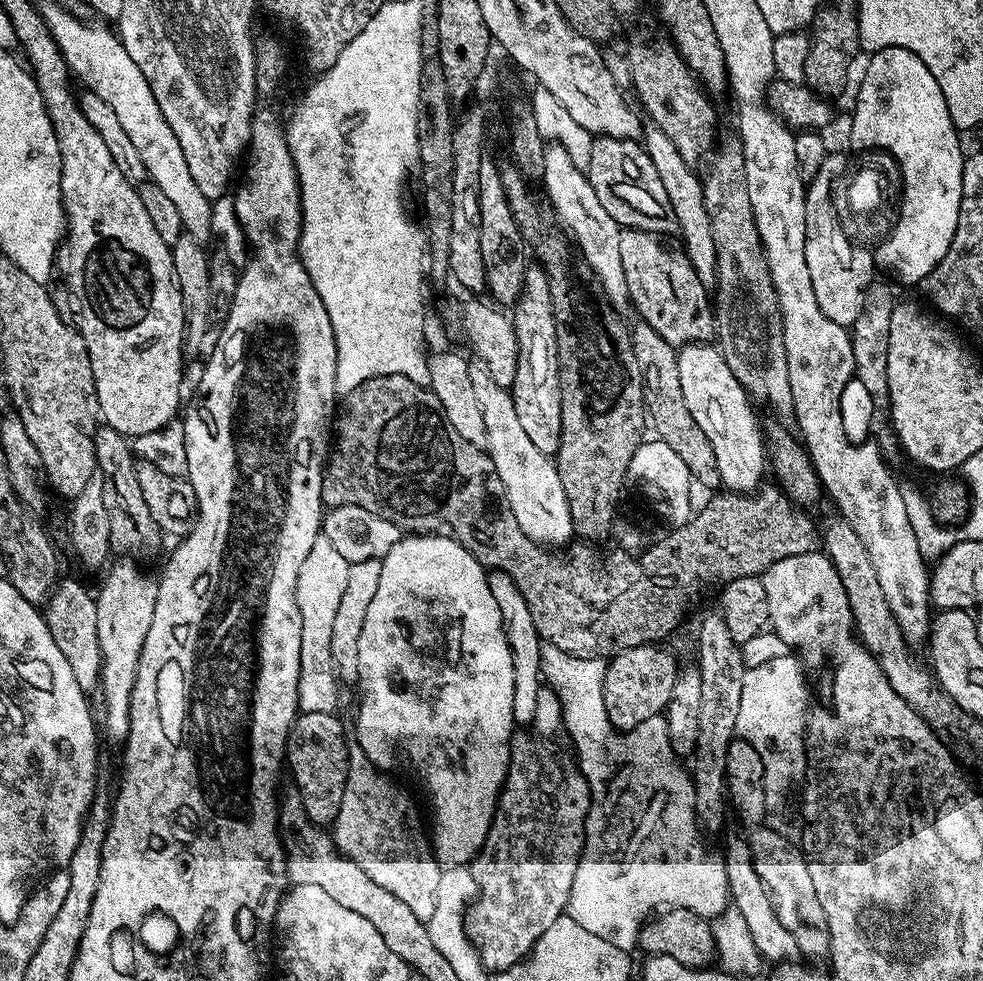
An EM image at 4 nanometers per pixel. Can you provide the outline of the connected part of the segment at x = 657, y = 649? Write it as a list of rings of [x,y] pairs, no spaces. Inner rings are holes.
[[[659,643],[634,646],[611,657],[607,661],[604,705],[613,728],[629,732],[646,722],[646,718],[661,715],[671,702],[677,673],[675,654],[667,652]]]

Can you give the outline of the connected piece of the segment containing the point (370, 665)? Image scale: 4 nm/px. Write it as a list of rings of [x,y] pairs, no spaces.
[[[423,534],[405,535],[392,549],[383,556],[382,559],[382,578],[378,578],[378,590],[374,594],[374,598],[370,602],[369,608],[366,610],[366,622],[362,622],[362,634],[358,634],[358,666],[356,667],[356,676],[360,680],[360,713],[356,716],[356,740],[355,743],[368,756],[368,761],[372,764],[383,765],[384,752],[396,752],[401,748],[408,755],[408,760],[414,767],[420,771],[420,776],[424,779],[424,784],[428,787],[428,796],[432,799],[432,812],[436,815],[436,836],[434,832],[435,854],[437,861],[444,860],[465,860],[471,862],[475,860],[476,855],[480,852],[480,847],[486,842],[486,834],[492,825],[492,813],[496,810],[496,801],[500,795],[500,789],[504,786],[504,776],[508,773],[508,758],[510,755],[510,745],[514,735],[514,725],[512,715],[514,714],[514,662],[510,654],[510,646],[508,639],[504,633],[504,619],[498,610],[498,602],[494,600],[494,594],[490,594],[490,586],[488,585],[489,573],[485,566],[479,563],[472,556],[472,552],[468,548],[464,548],[459,541],[451,535],[447,536],[422,536]]]

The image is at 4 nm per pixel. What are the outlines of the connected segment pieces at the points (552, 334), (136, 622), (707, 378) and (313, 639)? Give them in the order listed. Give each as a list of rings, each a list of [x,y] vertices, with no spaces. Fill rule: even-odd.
[[[532,262],[527,265],[522,293],[513,305],[512,311],[514,311],[514,316],[511,315],[510,321],[515,328],[519,351],[516,376],[510,389],[514,398],[514,408],[517,411],[518,422],[521,423],[522,430],[529,435],[530,442],[533,442],[534,446],[537,446],[542,453],[553,457],[560,448],[562,422],[561,374],[559,356],[557,355],[557,324],[553,312],[553,298],[550,297],[548,276],[539,263]]]
[[[124,558],[121,564],[113,563],[111,567],[107,569],[108,577],[104,580],[104,585],[101,586],[100,592],[98,591],[98,595],[96,596],[96,609],[98,610],[98,642],[100,643],[100,653],[102,654],[102,658],[104,659],[104,665],[100,669],[100,683],[99,685],[102,687],[102,692],[104,688],[104,724],[102,720],[102,728],[108,731],[108,736],[110,739],[116,743],[116,746],[123,745],[124,741],[128,739],[128,727],[130,726],[130,718],[128,715],[130,714],[130,698],[132,697],[132,691],[134,690],[134,678],[138,674],[138,658],[142,654],[142,642],[146,642],[146,633],[150,630],[150,622],[154,622],[154,606],[156,605],[156,586],[157,581],[155,579],[152,580],[147,576],[146,573],[143,572],[140,568],[135,568],[134,565],[131,564],[131,559]]]
[[[711,343],[686,344],[677,351],[682,395],[694,421],[710,440],[721,485],[729,492],[751,494],[761,487],[766,472],[766,436],[760,432],[748,391],[726,366],[719,347]]]
[[[323,534],[316,537],[310,554],[306,554],[306,562],[302,562],[296,587],[298,610],[302,614],[302,650],[300,651],[300,712],[336,712],[336,699],[340,692],[336,689],[338,669],[332,659],[330,650],[330,634],[334,634],[334,616],[338,614],[338,604],[342,602],[342,592],[346,590],[346,574],[349,563],[334,550],[333,543]]]

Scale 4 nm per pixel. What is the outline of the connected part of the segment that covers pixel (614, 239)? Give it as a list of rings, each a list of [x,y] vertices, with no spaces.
[[[551,143],[545,147],[543,176],[542,184],[543,187],[547,187],[547,192],[545,192],[547,199],[550,200],[552,208],[556,212],[560,226],[573,240],[584,263],[590,265],[594,270],[613,308],[619,312],[628,310],[630,306],[629,290],[622,267],[622,258],[619,255],[621,224],[616,222],[611,209],[602,205],[594,188],[590,186],[585,171],[577,167],[570,158],[570,154],[567,154],[560,144]]]

